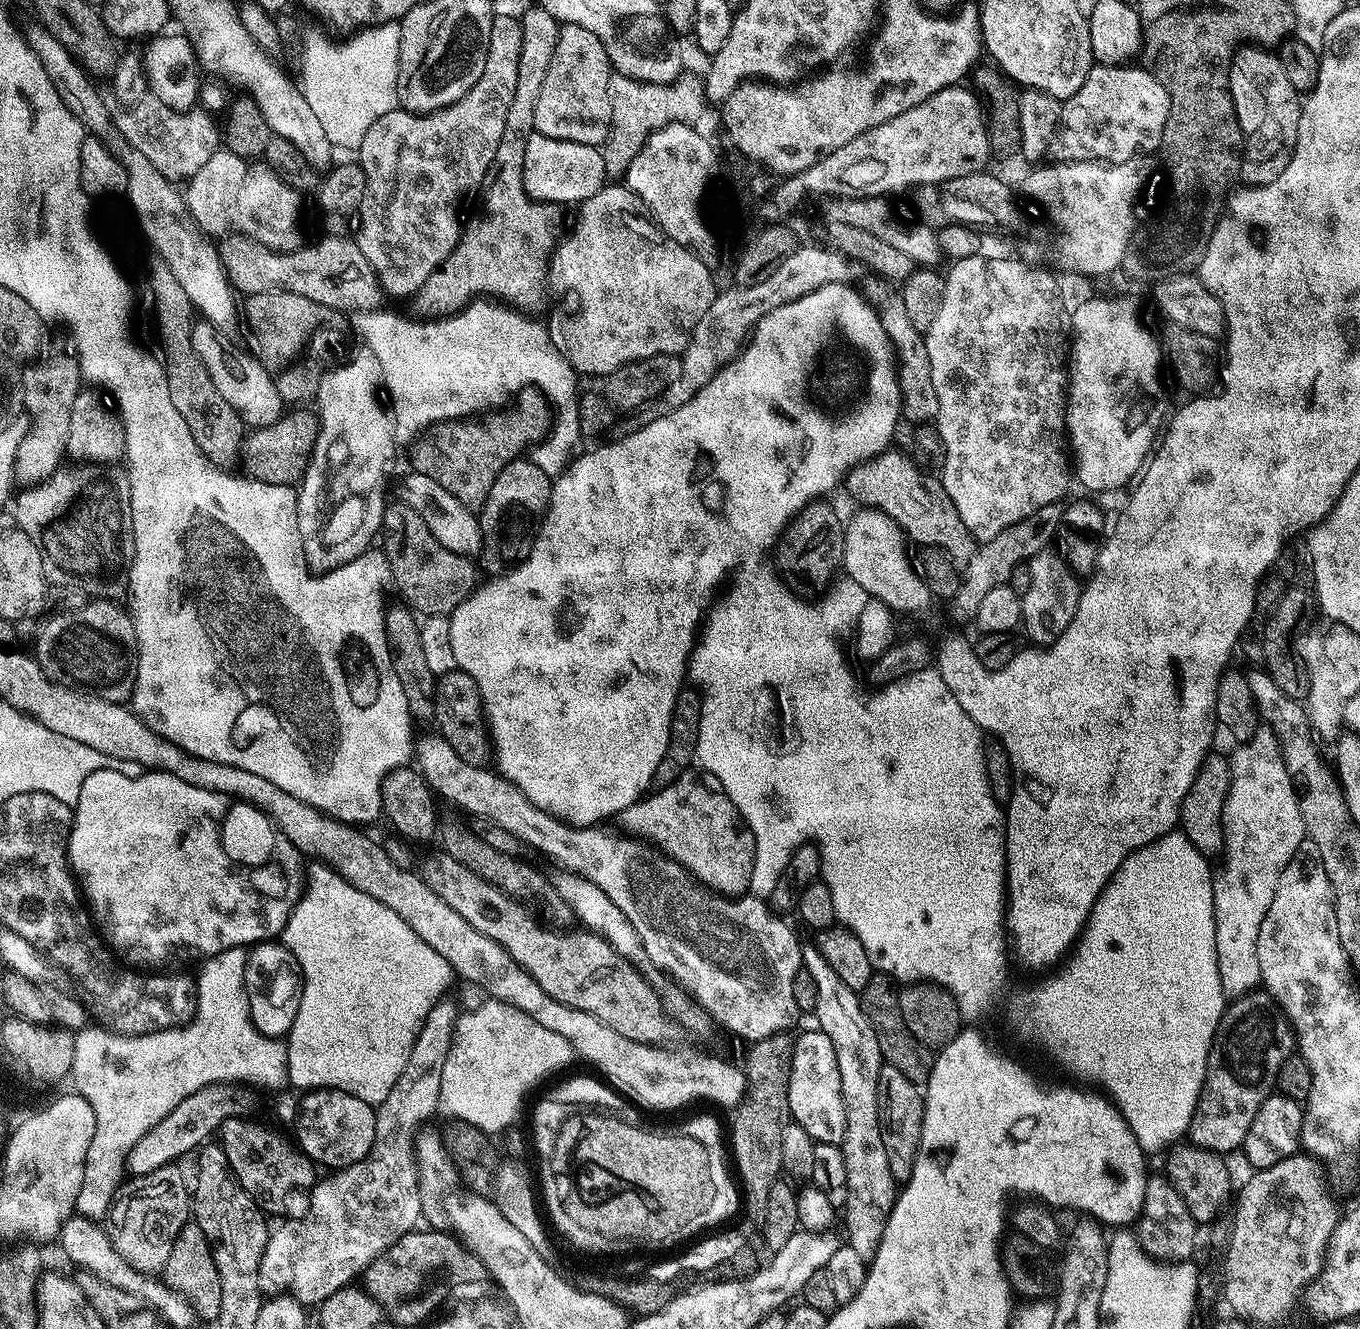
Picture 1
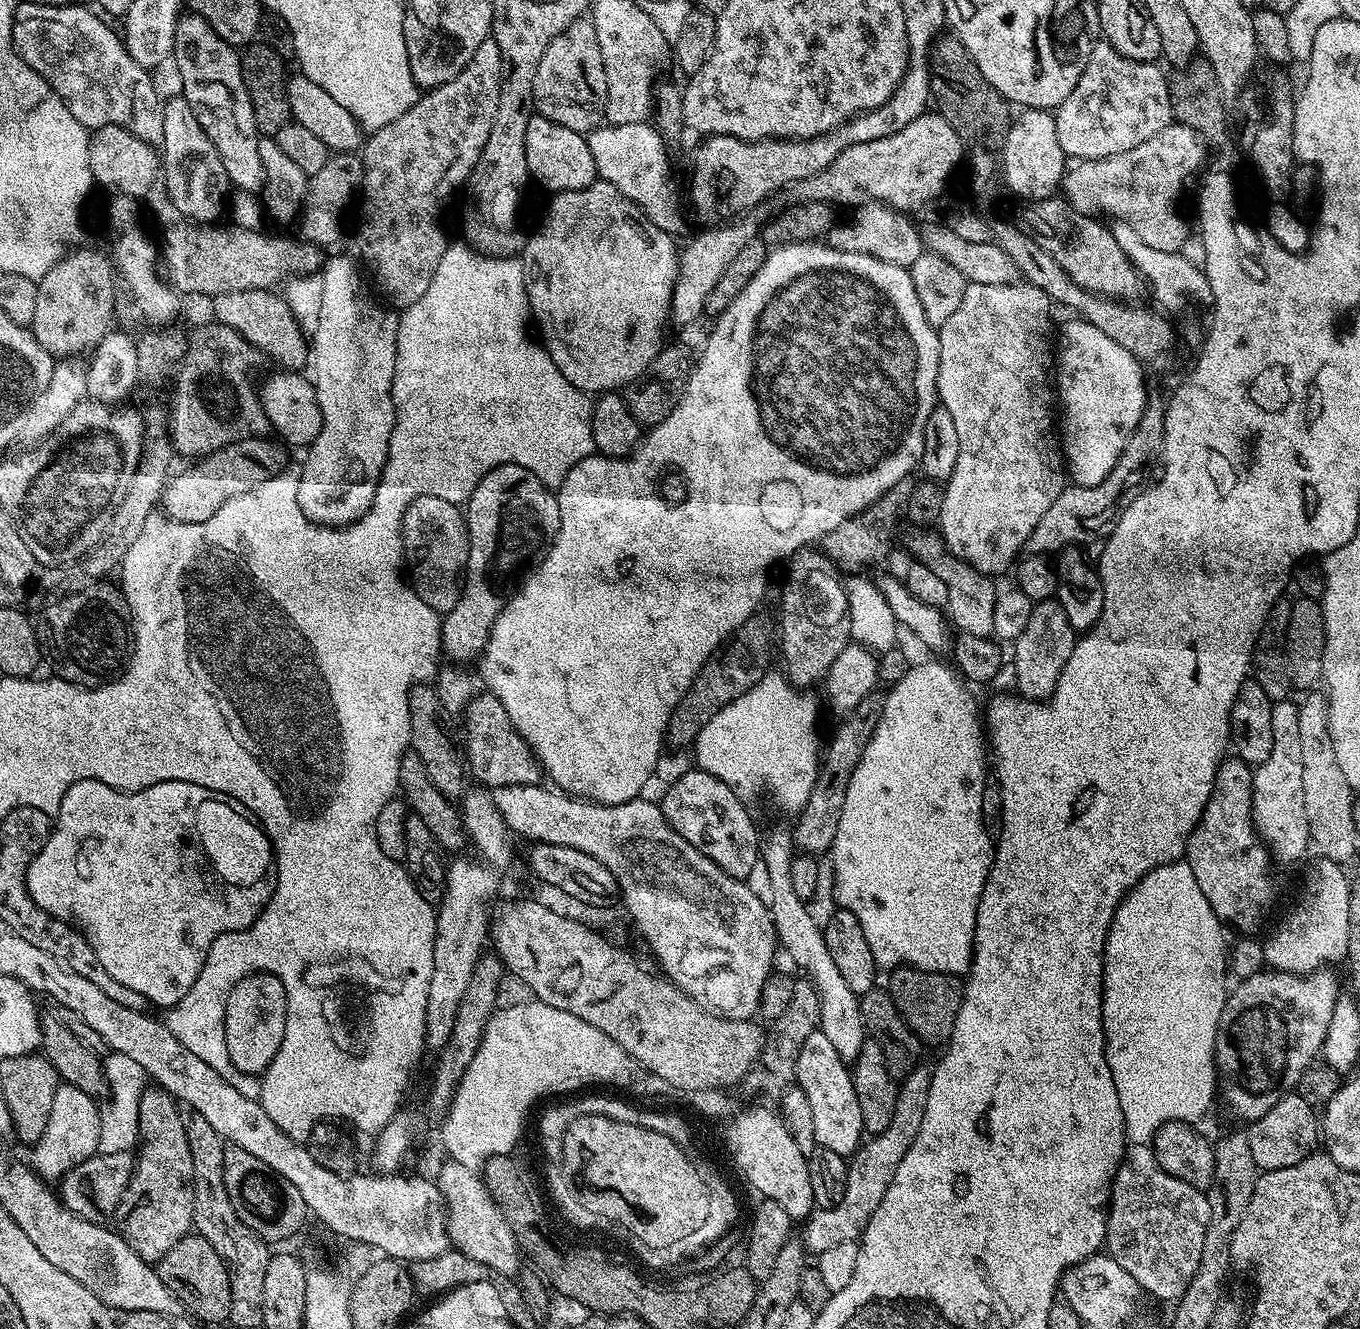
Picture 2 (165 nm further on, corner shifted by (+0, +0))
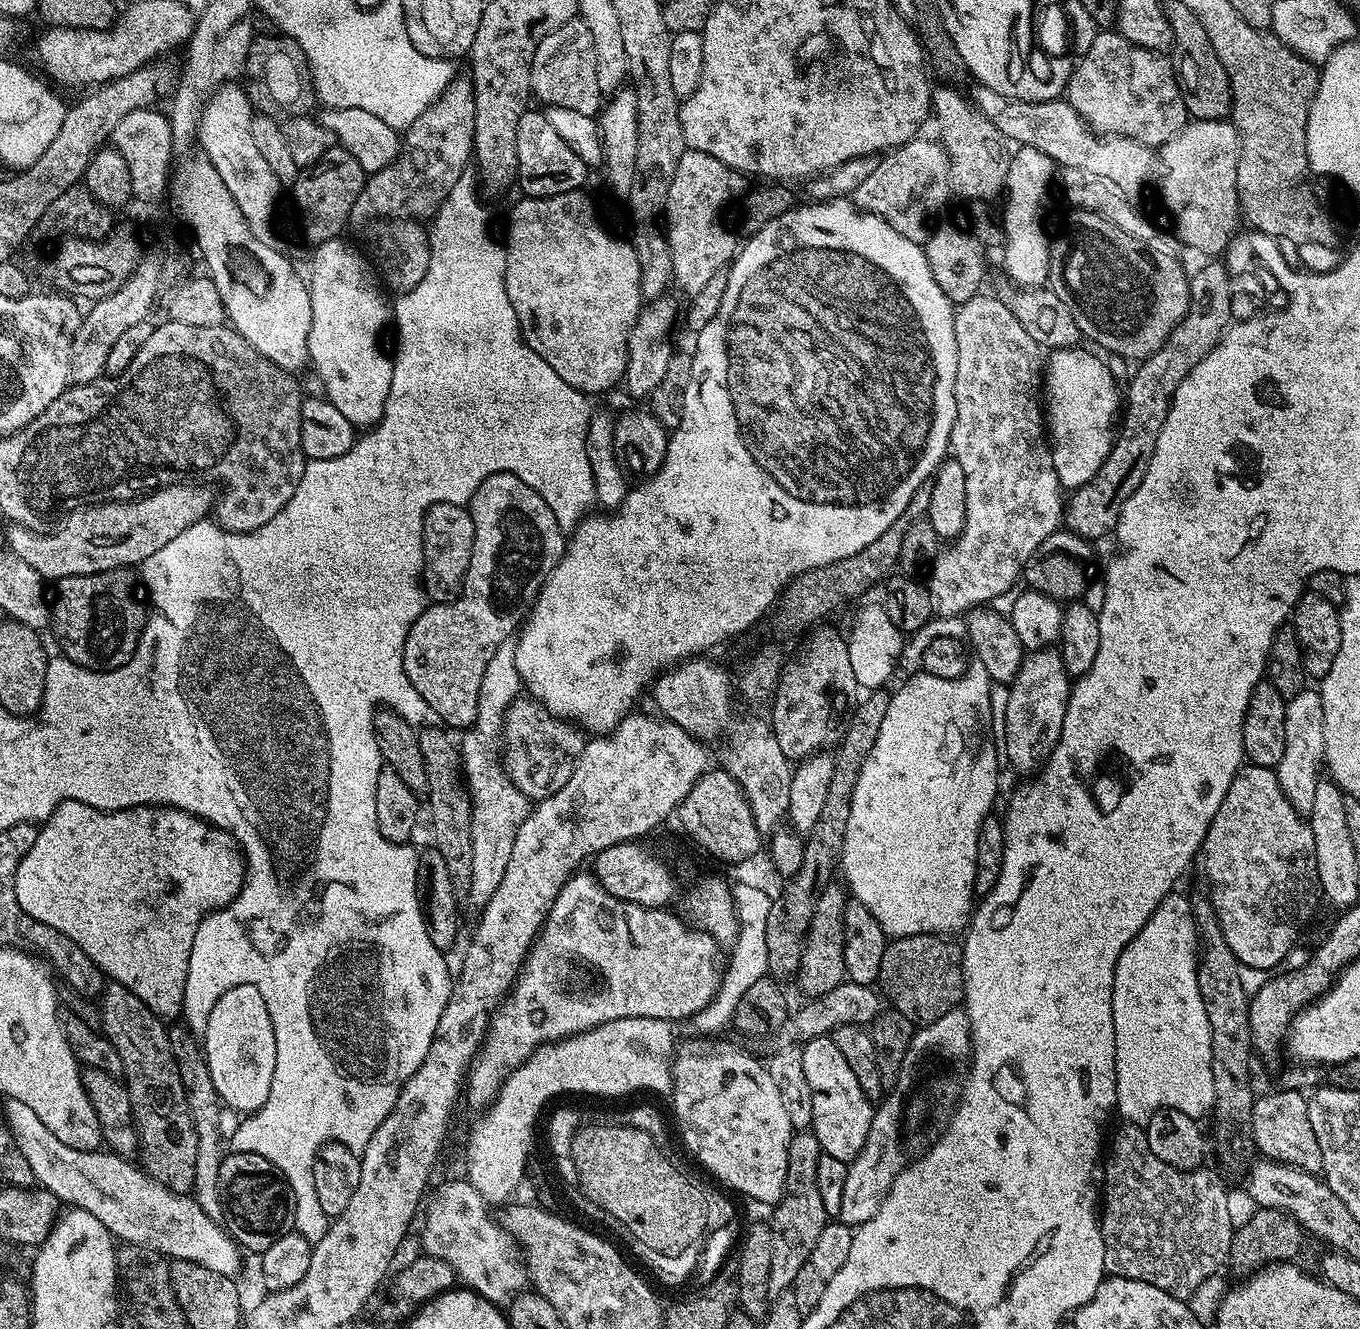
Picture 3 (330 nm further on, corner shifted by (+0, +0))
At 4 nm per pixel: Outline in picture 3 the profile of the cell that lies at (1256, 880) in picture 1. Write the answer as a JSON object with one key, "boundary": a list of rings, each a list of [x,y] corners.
{"boundary":[[[1306,686],[1298,694],[1287,697],[1286,700],[1286,751],[1282,753],[1282,762],[1275,768],[1278,786],[1282,786],[1282,794],[1294,806],[1294,810],[1301,814],[1311,813],[1314,806],[1314,790],[1322,778],[1324,764],[1324,715],[1322,714],[1322,698],[1315,687]]]}

